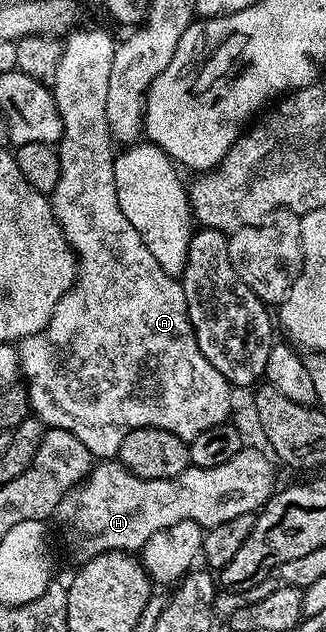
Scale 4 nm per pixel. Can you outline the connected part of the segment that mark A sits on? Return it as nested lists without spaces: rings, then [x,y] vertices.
[[[94,27],[77,29],[65,34],[62,41],[60,67],[56,69],[56,75],[52,82],[52,92],[62,120],[62,137],[56,142],[60,159],[60,183],[56,183],[54,192],[49,194],[48,200],[54,212],[54,218],[58,221],[58,226],[64,231],[70,246],[74,248],[74,256],[78,259],[78,275],[74,279],[73,287],[63,293],[56,303],[47,325],[36,335],[23,337],[21,341],[17,342],[16,348],[20,355],[20,367],[22,368],[20,377],[24,382],[26,394],[30,397],[33,416],[38,417],[46,427],[63,429],[76,435],[76,439],[80,439],[80,443],[84,443],[84,447],[88,447],[88,451],[95,458],[114,459],[117,458],[120,443],[124,443],[124,435],[128,435],[128,431],[136,431],[140,427],[156,427],[160,431],[172,431],[172,435],[189,443],[196,435],[200,435],[200,431],[208,431],[208,427],[223,424],[229,418],[226,416],[230,413],[232,386],[229,381],[224,379],[224,375],[220,375],[220,371],[216,371],[216,367],[212,367],[212,363],[208,363],[208,359],[204,359],[204,351],[200,351],[200,343],[196,343],[196,335],[192,331],[192,323],[188,319],[188,307],[184,303],[181,280],[177,277],[169,277],[164,271],[164,267],[160,267],[160,263],[156,263],[155,257],[148,252],[148,247],[144,247],[140,235],[136,235],[136,227],[132,227],[132,223],[128,223],[124,211],[120,211],[120,199],[116,199],[116,175],[114,174],[116,149],[107,121],[109,72],[112,71],[116,41],[102,29]]]

